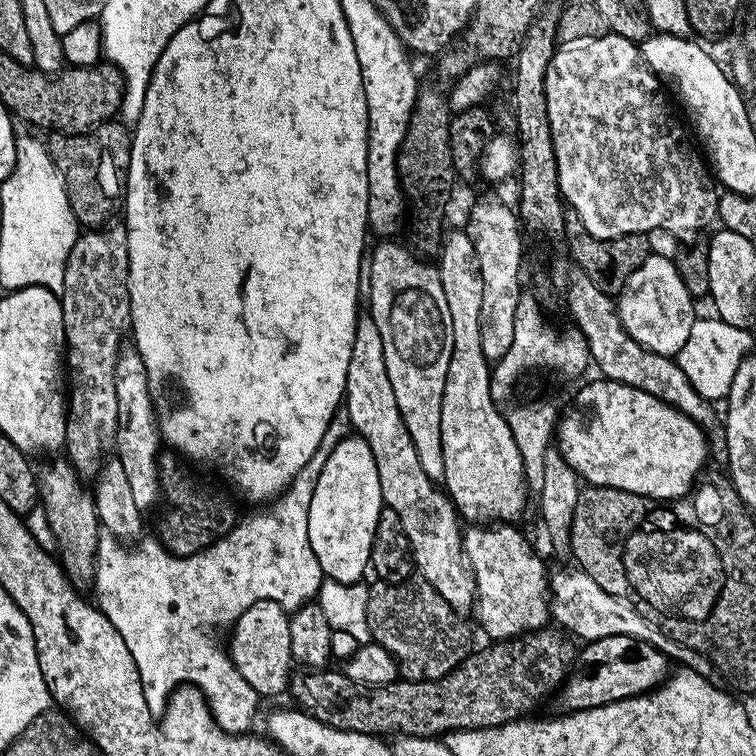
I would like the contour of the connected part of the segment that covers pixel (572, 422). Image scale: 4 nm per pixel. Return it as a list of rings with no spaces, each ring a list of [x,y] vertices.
[[[595,379],[577,390],[572,405],[565,412],[563,409],[554,433],[562,458],[566,458],[577,477],[597,488],[617,488],[649,496],[651,500],[679,500],[688,495],[705,471],[704,459],[707,461],[710,456],[705,429],[677,408],[654,398],[654,394],[646,394],[646,390],[613,380]]]

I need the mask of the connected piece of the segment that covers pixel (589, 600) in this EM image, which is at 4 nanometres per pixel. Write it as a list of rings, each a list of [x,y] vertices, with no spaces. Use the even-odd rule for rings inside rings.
[[[573,568],[568,572],[552,572],[549,577],[548,590],[551,619],[573,637],[578,636],[584,642],[616,636],[632,637],[638,641],[646,641],[647,644],[654,646],[681,667],[690,668],[696,674],[701,674],[708,679],[715,677],[715,668],[704,655],[696,650],[690,650],[683,644],[674,642],[648,620],[642,618],[635,607],[619,596],[610,595],[608,591],[602,590],[588,574],[579,568]]]

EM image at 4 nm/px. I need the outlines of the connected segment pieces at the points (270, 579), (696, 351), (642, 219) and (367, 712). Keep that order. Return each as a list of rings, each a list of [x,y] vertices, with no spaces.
[[[338,412],[326,428],[318,450],[314,452],[306,466],[292,479],[288,487],[275,497],[274,503],[265,512],[256,512],[253,516],[241,519],[230,530],[230,534],[215,540],[210,547],[198,554],[189,556],[173,556],[160,544],[159,539],[141,539],[131,552],[131,547],[125,546],[106,531],[101,531],[96,547],[96,578],[94,581],[95,603],[104,617],[122,634],[122,642],[126,642],[134,660],[148,660],[160,654],[168,654],[178,648],[198,648],[214,658],[216,662],[224,662],[230,668],[216,668],[216,672],[224,672],[224,682],[230,686],[234,680],[234,688],[228,694],[210,694],[208,709],[216,720],[216,725],[224,732],[244,734],[249,731],[252,719],[256,716],[256,707],[262,704],[262,697],[256,693],[254,686],[238,674],[231,655],[219,648],[212,641],[212,628],[231,629],[237,618],[254,602],[273,600],[279,604],[296,600],[297,605],[307,604],[317,599],[320,586],[326,577],[322,566],[318,566],[318,558],[314,558],[314,550],[310,550],[310,501],[314,498],[314,487],[317,486],[318,476],[325,466],[326,460],[340,440],[349,435],[351,424],[347,413]]]
[[[711,318],[712,320],[693,319],[690,326],[690,338],[686,338],[686,346],[676,353],[676,365],[690,380],[690,386],[698,390],[703,400],[709,402],[723,401],[730,390],[730,382],[734,382],[734,374],[738,374],[738,366],[745,356],[751,353],[754,344],[752,332],[738,326],[730,326],[725,320]]]
[[[611,34],[598,38],[578,38],[578,42],[566,42],[559,45],[554,58],[550,58],[550,66],[546,66],[546,118],[550,118],[550,138],[554,142],[554,158],[558,164],[560,194],[565,205],[573,208],[578,214],[584,231],[589,232],[594,238],[613,240],[635,232],[647,234],[655,228],[670,230],[677,234],[683,234],[683,232],[688,232],[684,234],[696,234],[699,233],[696,232],[699,228],[704,228],[711,220],[717,219],[717,181],[714,179],[701,149],[695,143],[692,145],[688,141],[689,129],[680,128],[671,106],[668,105],[668,96],[660,87],[662,87],[662,81],[656,73],[648,69],[648,64],[644,61],[644,55],[640,53],[637,41]]]
[[[545,626],[519,638],[489,643],[489,648],[481,652],[473,651],[454,670],[450,670],[450,674],[437,680],[400,678],[395,683],[380,687],[368,687],[351,681],[340,670],[300,670],[291,677],[290,696],[300,703],[297,705],[309,716],[330,728],[361,732],[377,738],[388,738],[393,734],[436,738],[441,734],[457,732],[460,728],[501,728],[511,720],[532,714],[540,700],[546,699],[551,692],[553,695],[568,679],[574,668],[574,647],[571,642],[563,631]]]

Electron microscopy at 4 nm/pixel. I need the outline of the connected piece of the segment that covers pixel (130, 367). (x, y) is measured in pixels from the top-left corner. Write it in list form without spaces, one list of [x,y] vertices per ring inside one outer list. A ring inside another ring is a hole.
[[[121,347],[120,356],[116,359],[116,381],[114,394],[118,396],[118,422],[114,437],[115,459],[122,462],[122,471],[130,481],[130,490],[134,503],[142,510],[155,509],[160,500],[160,483],[156,457],[162,451],[160,427],[156,421],[156,407],[152,404],[146,366],[135,347]]]

